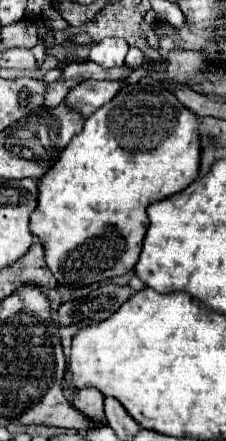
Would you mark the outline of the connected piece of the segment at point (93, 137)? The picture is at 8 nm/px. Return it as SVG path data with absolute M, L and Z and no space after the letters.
M131 83L121 89L121 97L105 103L89 119L83 131L63 149L59 161L39 179L39 205L31 213L31 233L45 245L45 257L59 285L77 289L99 283L117 275L125 275L139 259L143 237L149 225L147 205L183 191L199 175L201 163L201 117L187 109L173 91L163 85Z

